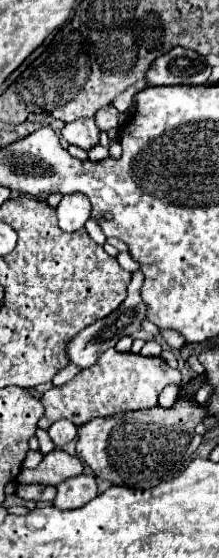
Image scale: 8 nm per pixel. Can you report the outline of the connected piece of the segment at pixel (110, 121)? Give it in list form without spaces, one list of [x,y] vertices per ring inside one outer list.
[[[115,106],[101,108],[101,110],[95,114],[95,122],[101,126],[101,130],[115,128],[117,122],[119,122],[119,112],[117,112],[117,108],[115,108]]]

